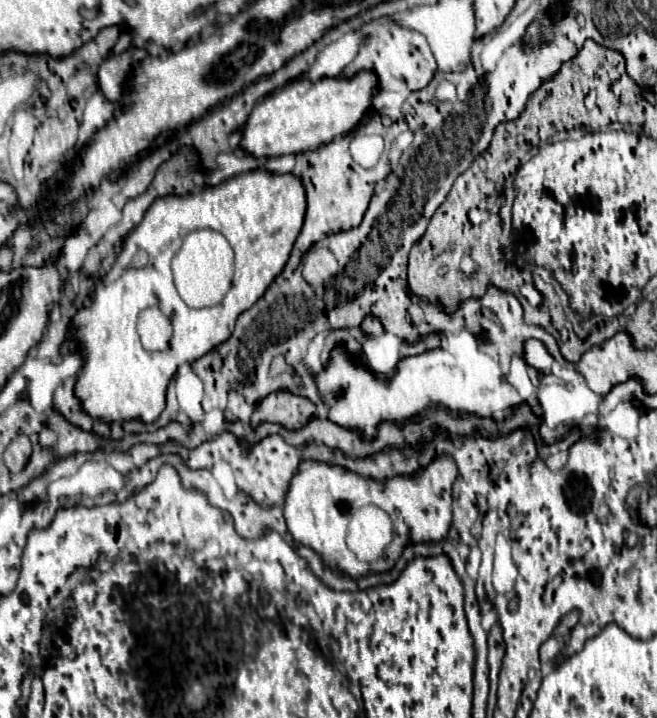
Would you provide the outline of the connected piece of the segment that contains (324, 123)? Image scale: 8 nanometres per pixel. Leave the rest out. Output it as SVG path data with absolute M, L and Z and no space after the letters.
M363 70L363 72L359 72L357 76L351 76L351 78L347 78L347 76L337 76L337 78L319 78L319 80L315 80L315 82L311 82L311 80L295 80L293 86L287 84L283 90L273 92L273 94L269 94L269 96L265 96L263 102L255 104L253 112L249 114L247 124L245 124L243 130L241 130L241 132L243 132L241 146L243 146L247 152L255 154L255 156L283 156L283 154L297 154L297 152L305 152L305 150L309 150L309 148L317 148L319 144L327 144L327 142L331 142L333 138L337 138L337 136L345 136L345 134L353 132L355 128L359 128L361 118L371 110L371 104L373 104L373 98L377 96L377 92L379 92L379 78L377 78L375 72L371 72L371 70Z

